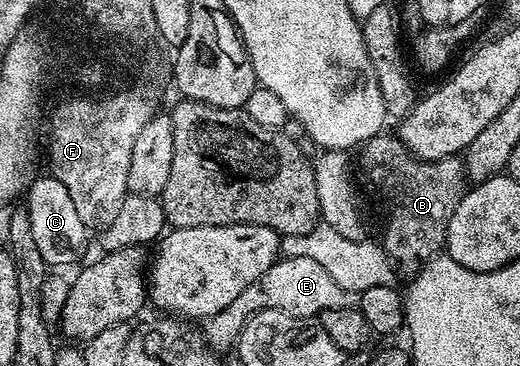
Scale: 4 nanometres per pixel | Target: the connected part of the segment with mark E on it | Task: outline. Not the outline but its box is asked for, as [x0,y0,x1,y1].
[202,256,350,350]

